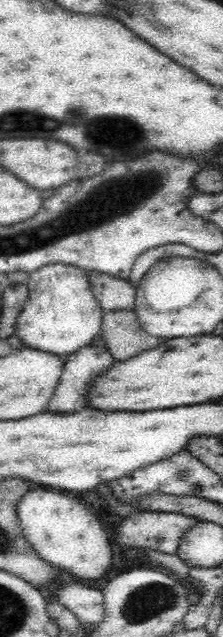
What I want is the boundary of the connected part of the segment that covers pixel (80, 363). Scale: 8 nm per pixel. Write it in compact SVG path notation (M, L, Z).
M85 346L73 352L64 361L63 374L53 396L46 406L47 412L75 412L87 409L85 394L95 376L107 370L116 360L104 347Z

